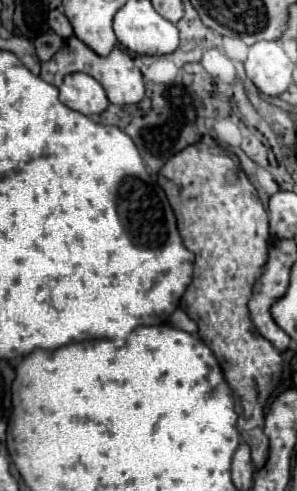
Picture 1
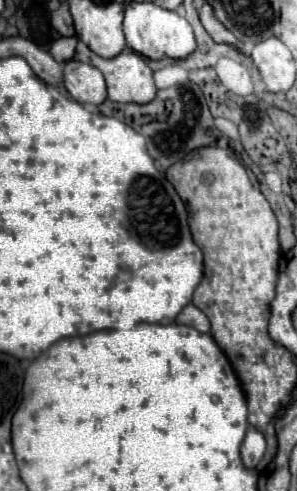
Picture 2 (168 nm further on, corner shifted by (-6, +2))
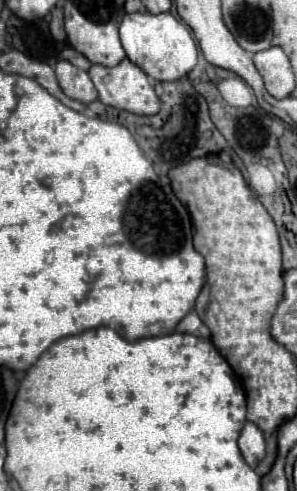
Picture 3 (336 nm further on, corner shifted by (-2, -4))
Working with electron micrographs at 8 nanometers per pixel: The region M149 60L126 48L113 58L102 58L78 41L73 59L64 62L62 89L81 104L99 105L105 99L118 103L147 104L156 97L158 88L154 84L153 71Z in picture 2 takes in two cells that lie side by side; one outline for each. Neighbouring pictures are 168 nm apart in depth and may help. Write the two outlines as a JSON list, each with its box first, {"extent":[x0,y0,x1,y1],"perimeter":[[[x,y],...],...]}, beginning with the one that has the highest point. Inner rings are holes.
[{"extent":[73,41,158,104],"perimeter":[[[78,41],[73,60],[95,66],[97,70],[103,73],[107,85],[108,99],[111,101],[118,103],[147,104],[147,102],[152,102],[156,97],[158,88],[156,88],[156,84],[154,84],[154,68],[153,66],[149,68],[149,66],[147,66],[147,64],[151,65],[149,60],[141,57],[140,54],[132,52],[132,49],[126,48],[126,50],[123,50],[123,52],[120,52],[120,54],[117,54],[117,56],[113,58],[102,58],[102,56],[95,54],[95,52],[89,49],[86,44]]]},{"extent":[62,60,108,105],"perimeter":[[[69,60],[64,62],[62,89],[81,104],[99,105],[108,99],[105,77],[95,66]]]}]

